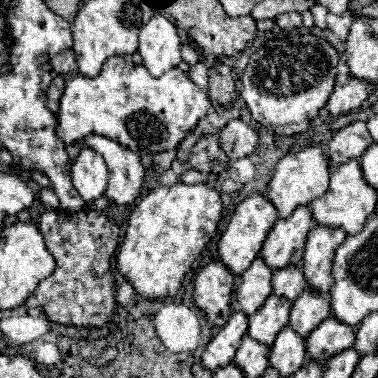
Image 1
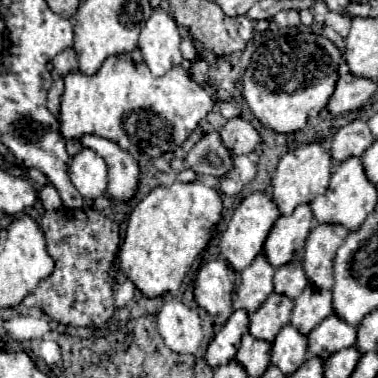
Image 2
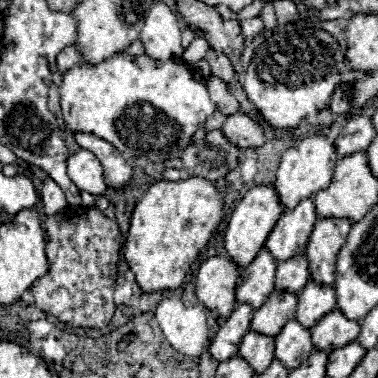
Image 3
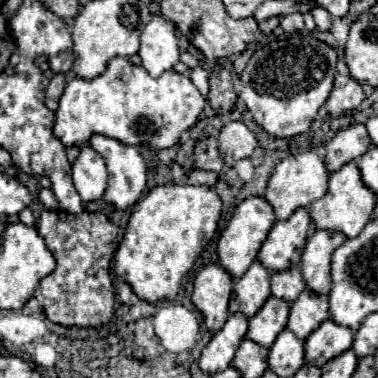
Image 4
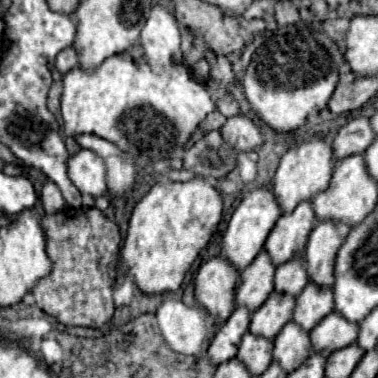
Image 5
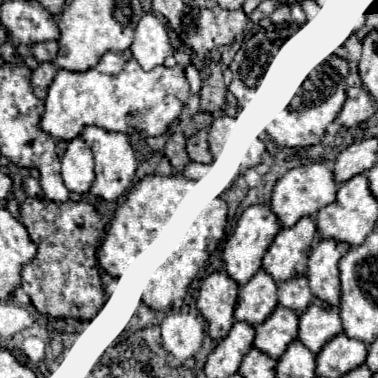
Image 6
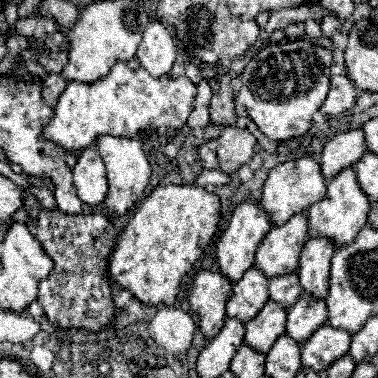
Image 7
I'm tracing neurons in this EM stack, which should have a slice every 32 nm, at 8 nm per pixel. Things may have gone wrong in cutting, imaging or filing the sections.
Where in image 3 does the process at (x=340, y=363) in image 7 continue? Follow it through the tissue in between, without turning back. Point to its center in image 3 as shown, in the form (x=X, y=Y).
(x=342, y=361)

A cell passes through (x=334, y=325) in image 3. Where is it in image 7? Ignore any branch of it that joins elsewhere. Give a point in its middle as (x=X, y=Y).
(x=327, y=344)

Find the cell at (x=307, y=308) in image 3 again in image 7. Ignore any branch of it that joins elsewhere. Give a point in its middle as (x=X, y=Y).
(x=308, y=315)

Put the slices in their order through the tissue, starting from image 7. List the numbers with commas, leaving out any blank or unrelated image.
7, 6, 4, 1, 2, 5, 3

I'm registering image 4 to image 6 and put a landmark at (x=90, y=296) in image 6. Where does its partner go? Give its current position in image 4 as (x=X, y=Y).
(x=101, y=305)

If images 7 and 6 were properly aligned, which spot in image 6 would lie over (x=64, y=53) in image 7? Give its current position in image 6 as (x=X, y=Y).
(x=51, y=42)

